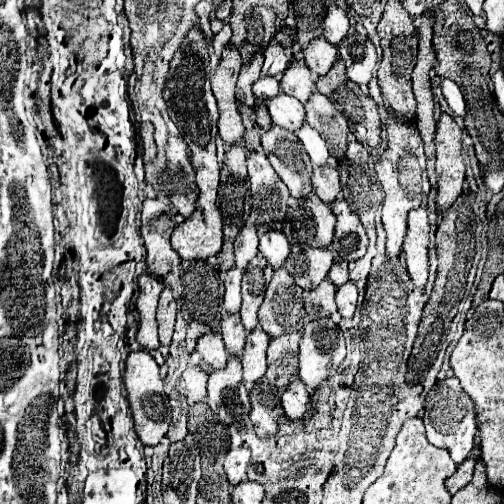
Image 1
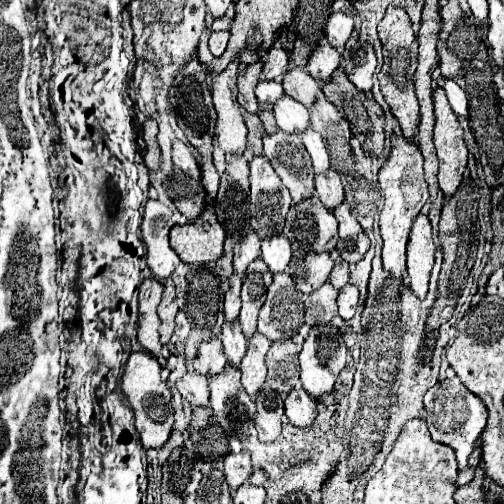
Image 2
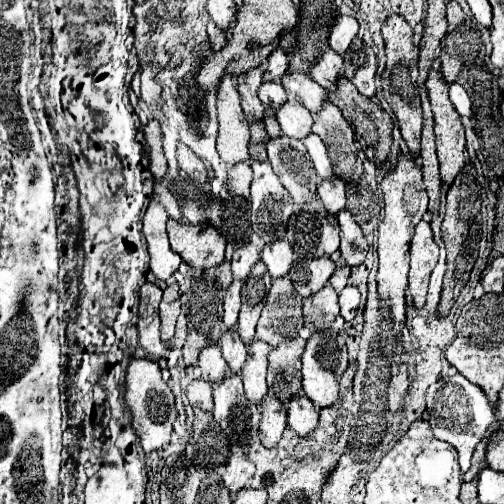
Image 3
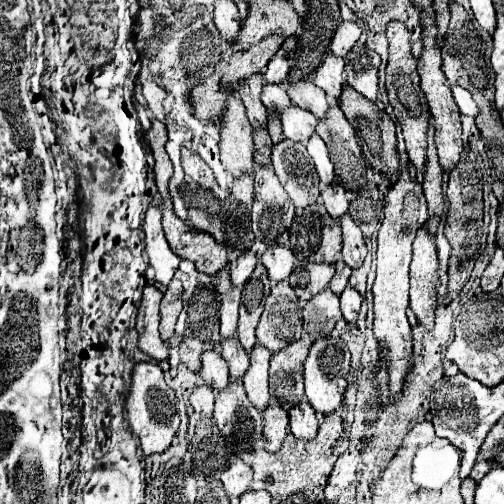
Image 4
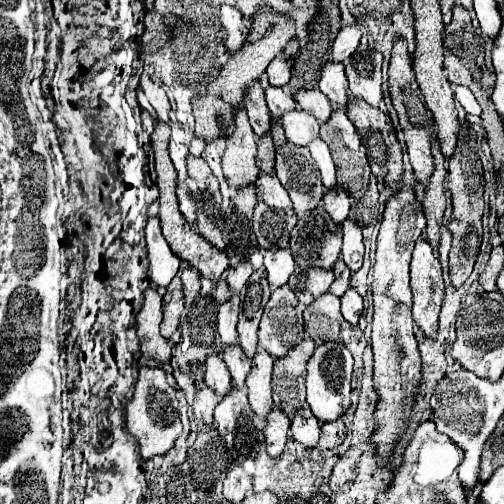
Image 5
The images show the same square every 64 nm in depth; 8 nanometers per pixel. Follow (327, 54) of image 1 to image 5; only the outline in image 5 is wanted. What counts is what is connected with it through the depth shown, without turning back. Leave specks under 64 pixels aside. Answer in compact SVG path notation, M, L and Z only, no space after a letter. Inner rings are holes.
M328 62L322 70L322 76L318 80L318 88L326 94L326 98L332 104L338 104L342 108L348 106L348 78L344 74L344 64Z

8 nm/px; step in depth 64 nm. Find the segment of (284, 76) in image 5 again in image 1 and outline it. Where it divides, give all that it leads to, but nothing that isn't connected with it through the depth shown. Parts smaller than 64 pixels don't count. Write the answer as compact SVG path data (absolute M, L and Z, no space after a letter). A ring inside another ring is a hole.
M270 42L270 46L264 50L264 66L262 66L262 76L274 76L280 78L284 70L288 68L288 56L284 48L278 42Z

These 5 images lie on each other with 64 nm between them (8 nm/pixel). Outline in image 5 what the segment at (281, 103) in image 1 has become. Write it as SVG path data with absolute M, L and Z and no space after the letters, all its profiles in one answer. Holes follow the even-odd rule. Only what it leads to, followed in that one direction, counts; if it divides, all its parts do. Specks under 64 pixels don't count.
M304 110L286 112L282 116L282 126L292 146L308 146L314 138L318 138L318 130L320 130L318 120Z

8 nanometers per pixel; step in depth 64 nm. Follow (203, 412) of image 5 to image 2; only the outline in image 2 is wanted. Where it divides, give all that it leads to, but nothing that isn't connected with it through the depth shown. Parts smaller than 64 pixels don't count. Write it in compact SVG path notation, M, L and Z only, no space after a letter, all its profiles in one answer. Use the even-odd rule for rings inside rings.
M186 374L176 384L176 388L192 406L210 406L210 392L208 392L208 378L206 376Z

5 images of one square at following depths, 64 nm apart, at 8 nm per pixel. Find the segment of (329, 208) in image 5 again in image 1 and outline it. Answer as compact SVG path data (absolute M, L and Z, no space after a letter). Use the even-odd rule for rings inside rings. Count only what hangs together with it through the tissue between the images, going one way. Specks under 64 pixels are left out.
M316 168L314 174L312 174L312 186L314 186L314 192L320 196L320 200L324 204L332 204L340 192L342 192L342 184L340 184L340 174L338 170L334 168Z

